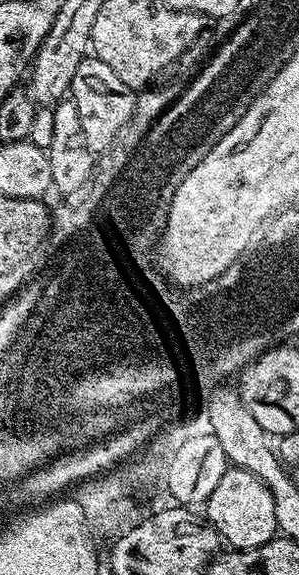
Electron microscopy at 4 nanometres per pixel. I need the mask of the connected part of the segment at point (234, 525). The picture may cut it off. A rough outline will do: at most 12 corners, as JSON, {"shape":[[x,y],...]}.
{"shape":[[228,468],[206,521],[231,550],[276,537],[274,498],[253,472]]}

